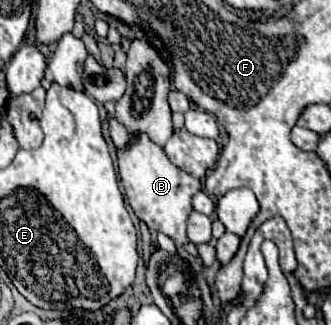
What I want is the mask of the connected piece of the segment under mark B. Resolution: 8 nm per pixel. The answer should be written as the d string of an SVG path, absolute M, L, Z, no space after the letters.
M131 136L129 142L117 150L117 166L127 200L135 216L145 222L151 230L167 234L177 246L185 244L189 238L185 234L187 216L191 214L191 196L201 190L201 180L175 168L159 144L151 144L147 136Z

